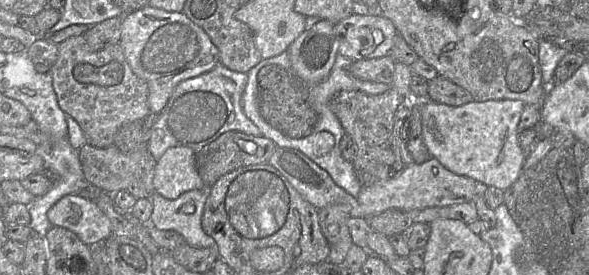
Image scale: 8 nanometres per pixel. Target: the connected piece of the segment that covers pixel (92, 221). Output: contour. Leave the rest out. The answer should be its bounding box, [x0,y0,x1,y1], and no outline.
[47,194,112,246]

